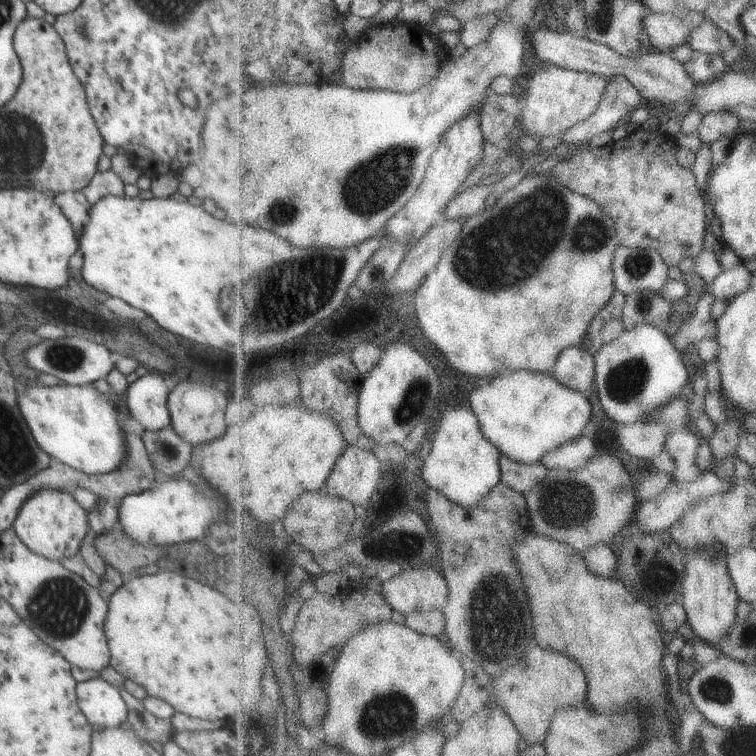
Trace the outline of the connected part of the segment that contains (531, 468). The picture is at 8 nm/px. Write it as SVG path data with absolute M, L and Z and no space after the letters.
M502 456L502 482L525 495L534 490L549 474L550 468L544 463L522 464L510 456Z

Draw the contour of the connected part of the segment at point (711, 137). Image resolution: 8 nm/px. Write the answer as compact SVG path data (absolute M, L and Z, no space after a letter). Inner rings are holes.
M726 109L720 110L720 112L709 112L702 119L698 133L701 144L708 145L724 137L730 138L733 142L741 135L738 118L730 112L726 112Z

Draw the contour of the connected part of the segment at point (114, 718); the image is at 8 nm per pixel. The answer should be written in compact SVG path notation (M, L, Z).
M102 677L78 682L78 704L92 726L119 727L127 719L127 708L120 689Z

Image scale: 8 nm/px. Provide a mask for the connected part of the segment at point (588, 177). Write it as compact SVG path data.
M660 127L654 130L640 128L619 141L611 140L603 147L578 153L556 165L550 174L562 180L570 190L597 200L617 221L618 234L624 246L657 250L670 267L678 267L684 258L695 259L703 249L706 223L710 216L706 195L696 187L692 170L678 164L676 137L661 133Z

